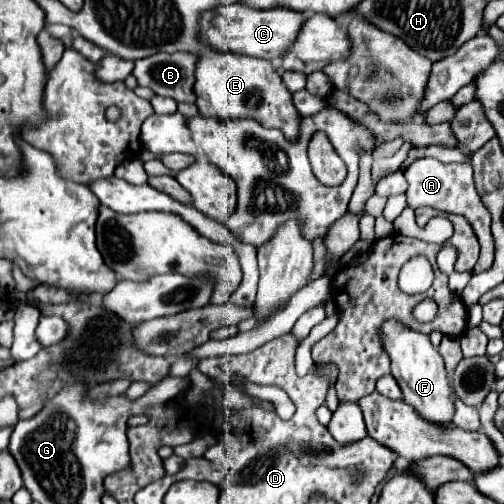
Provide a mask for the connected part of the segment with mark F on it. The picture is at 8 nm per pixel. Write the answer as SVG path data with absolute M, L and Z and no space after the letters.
M387 320L381 324L381 344L383 350L389 354L391 374L403 390L403 400L409 402L423 418L437 424L449 424L453 418L451 386L447 382L443 358L431 344L429 336L411 330L403 322Z

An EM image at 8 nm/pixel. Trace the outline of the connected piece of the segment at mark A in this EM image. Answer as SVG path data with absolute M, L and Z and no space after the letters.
M421 158L421 160L415 160L405 170L405 178L409 182L409 190L407 190L409 208L415 210L419 206L431 206L441 212L453 212L453 214L461 214L461 216L469 218L469 222L479 238L479 244L481 244L481 256L475 264L475 272L489 270L489 266L493 266L493 258L495 258L495 242L493 242L493 234L491 234L491 214L489 214L489 210L485 210L485 204L481 202L481 198L475 190L473 168L469 164L443 164L435 158Z

